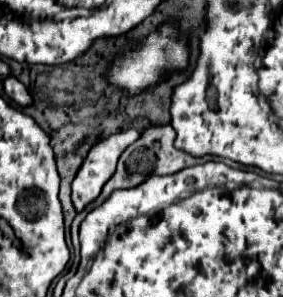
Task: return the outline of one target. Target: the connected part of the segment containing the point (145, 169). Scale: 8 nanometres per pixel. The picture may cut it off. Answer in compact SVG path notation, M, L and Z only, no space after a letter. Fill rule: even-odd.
M153 124L153 126L149 126L149 128L143 128L139 140L135 140L135 142L121 154L119 164L117 164L117 170L115 170L113 178L103 186L103 192L99 194L99 198L97 198L93 204L89 204L83 212L77 214L77 218L75 218L75 222L73 222L73 228L79 226L79 222L85 218L87 212L91 212L93 208L101 206L101 204L109 198L109 194L111 194L113 190L119 190L119 188L133 188L133 186L141 184L141 182L145 182L145 180L147 180L149 176L153 176L153 174L175 174L175 172L179 172L179 170L183 170L183 168L187 168L187 166L193 166L193 164L203 162L203 160L199 160L199 158L195 158L195 156L191 156L191 154L187 154L187 152L179 152L179 150L173 146L173 140L175 140L175 132L173 132L173 128L171 128L169 124L163 124L163 126L161 126L161 124Z

